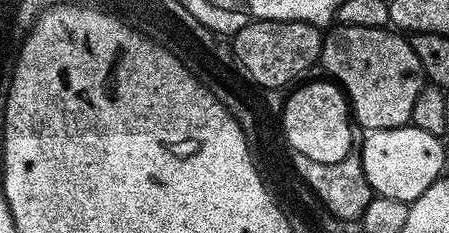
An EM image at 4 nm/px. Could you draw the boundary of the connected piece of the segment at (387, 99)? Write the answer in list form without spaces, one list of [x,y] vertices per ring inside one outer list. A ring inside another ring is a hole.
[[[335,26],[331,30],[332,32],[328,31],[323,38],[321,64],[322,67],[327,67],[327,72],[331,75],[328,77],[343,89],[354,119],[358,123],[360,120],[367,130],[404,127],[413,114],[413,102],[417,102],[417,94],[421,94],[425,87],[421,62],[417,62],[417,54],[413,54],[410,43],[402,35],[387,28]]]

